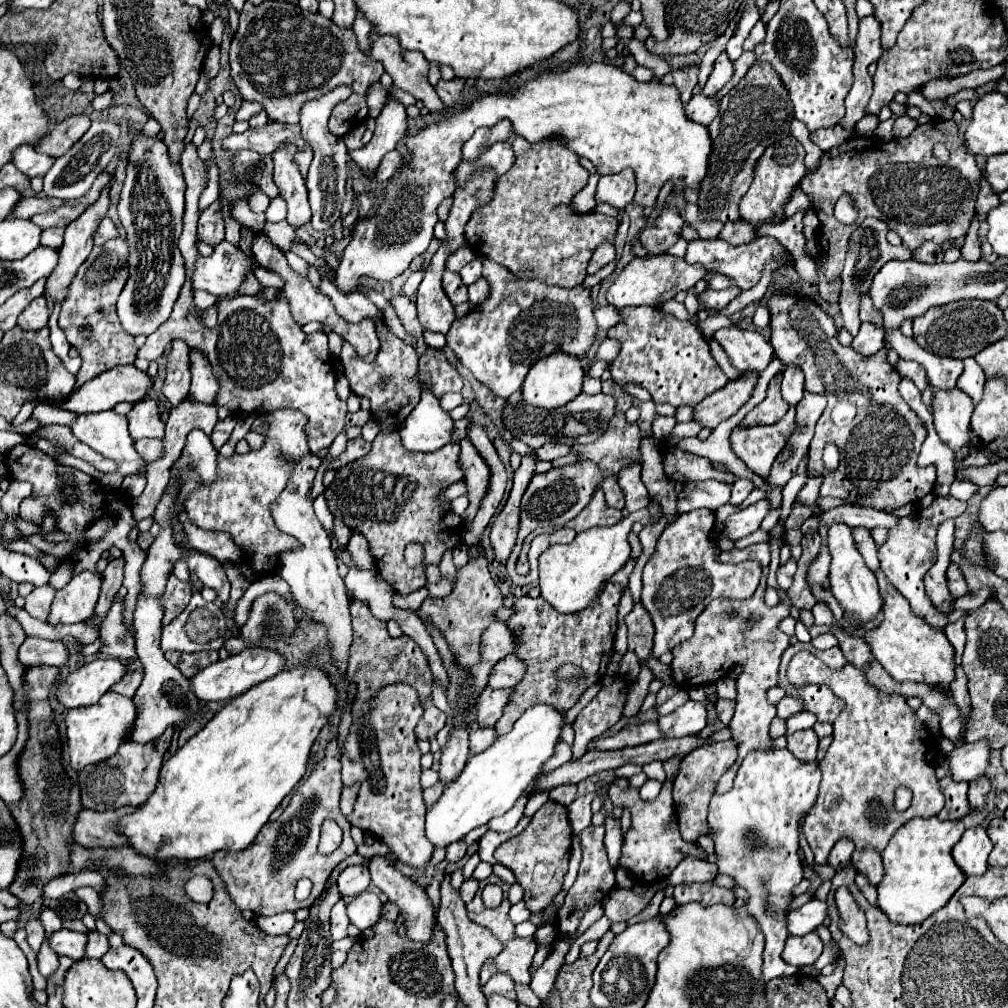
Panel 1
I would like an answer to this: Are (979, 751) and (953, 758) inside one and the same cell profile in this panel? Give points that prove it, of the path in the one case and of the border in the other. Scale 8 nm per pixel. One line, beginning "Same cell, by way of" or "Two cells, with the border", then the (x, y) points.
Same cell, by way of (966, 758)

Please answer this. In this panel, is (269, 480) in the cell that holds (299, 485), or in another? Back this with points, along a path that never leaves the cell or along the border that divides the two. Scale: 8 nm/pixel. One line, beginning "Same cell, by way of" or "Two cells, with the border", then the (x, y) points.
Two cells, with the border (276, 522), (271, 513), (271, 505), (276, 503), (277, 497), (280, 497), (284, 488), (288, 485), (297, 461), (311, 453)

